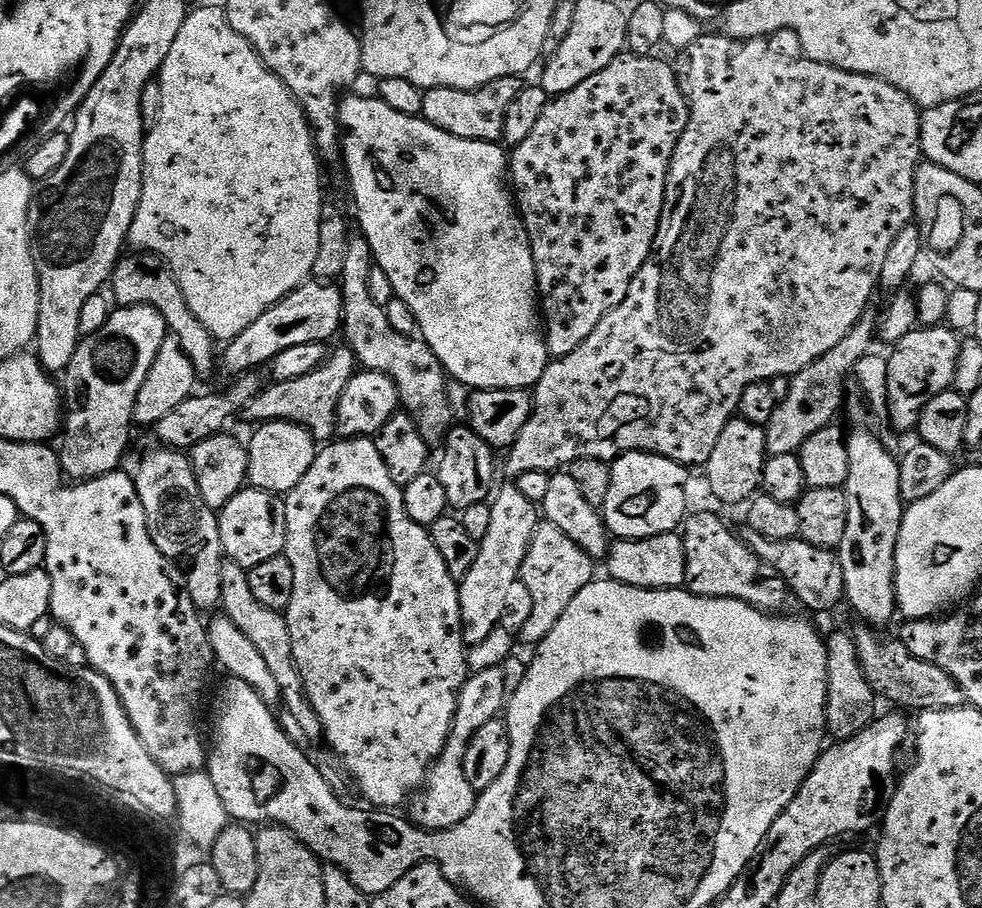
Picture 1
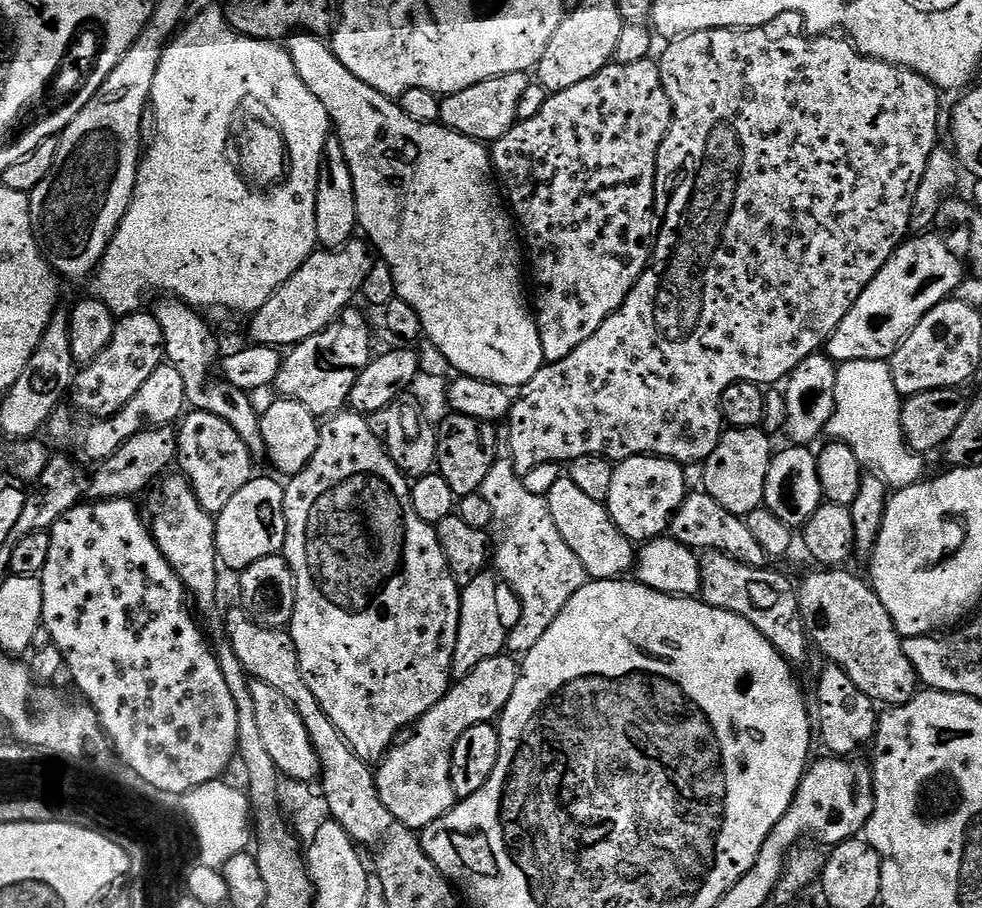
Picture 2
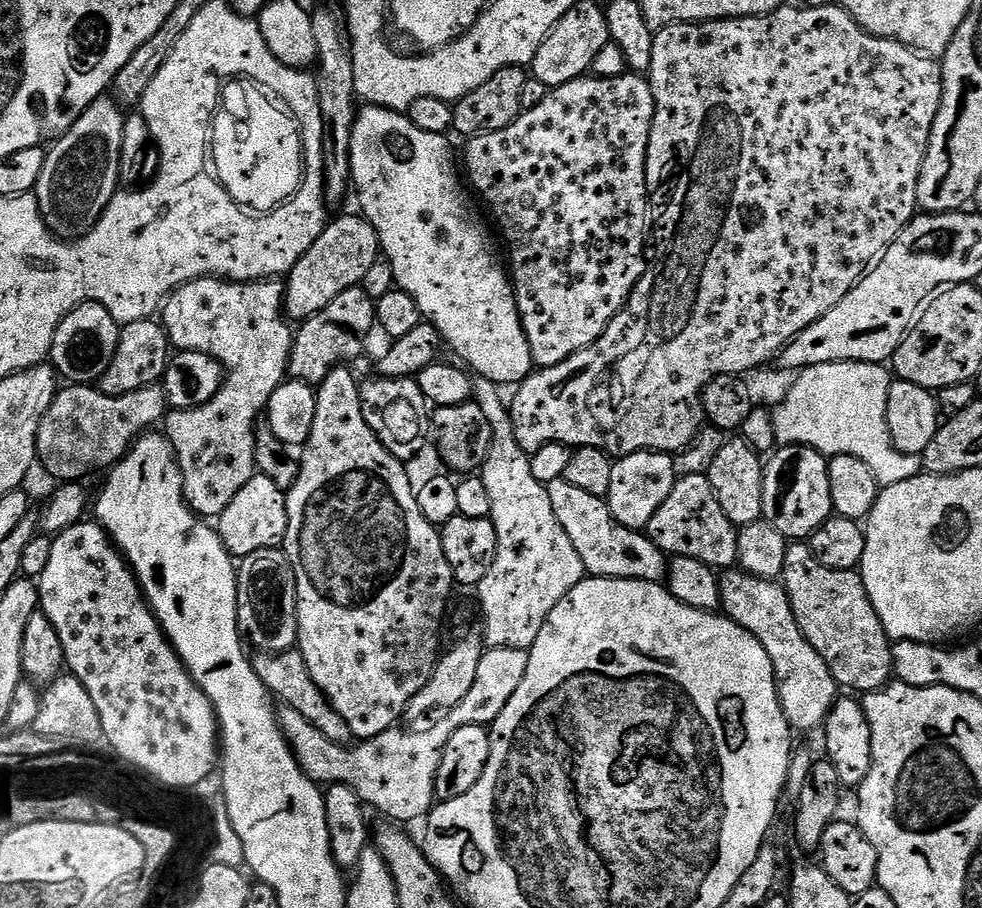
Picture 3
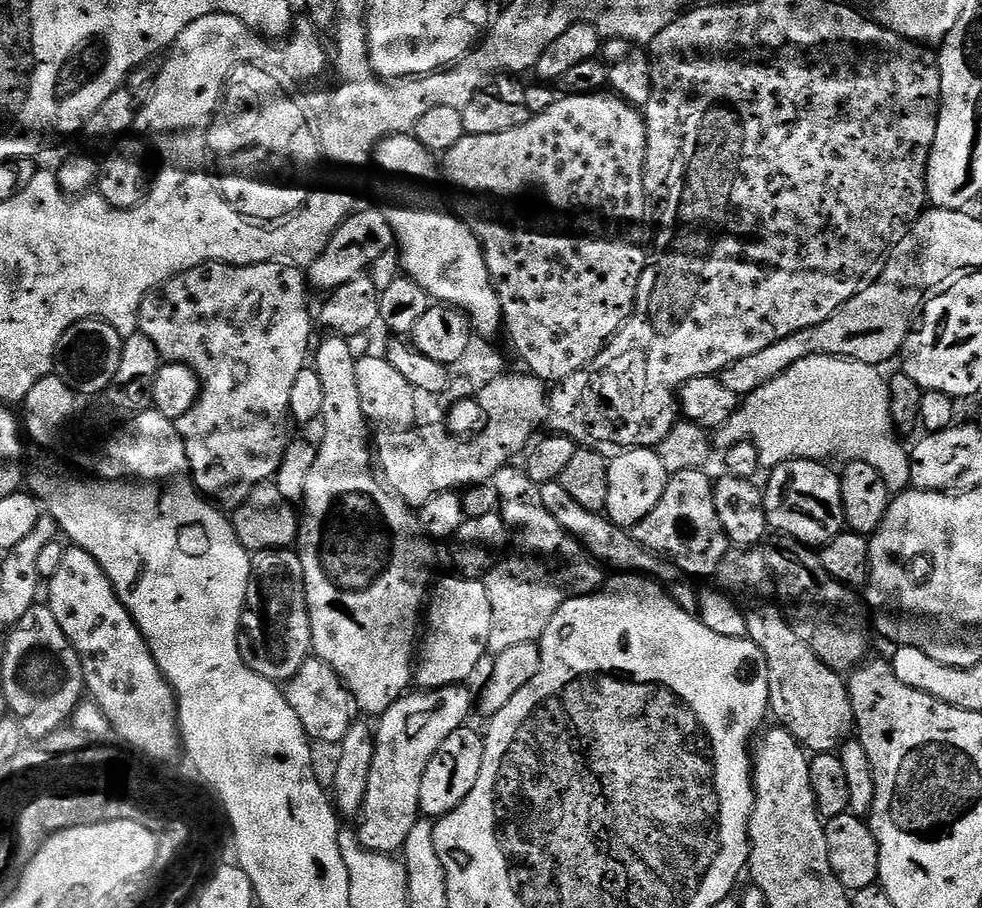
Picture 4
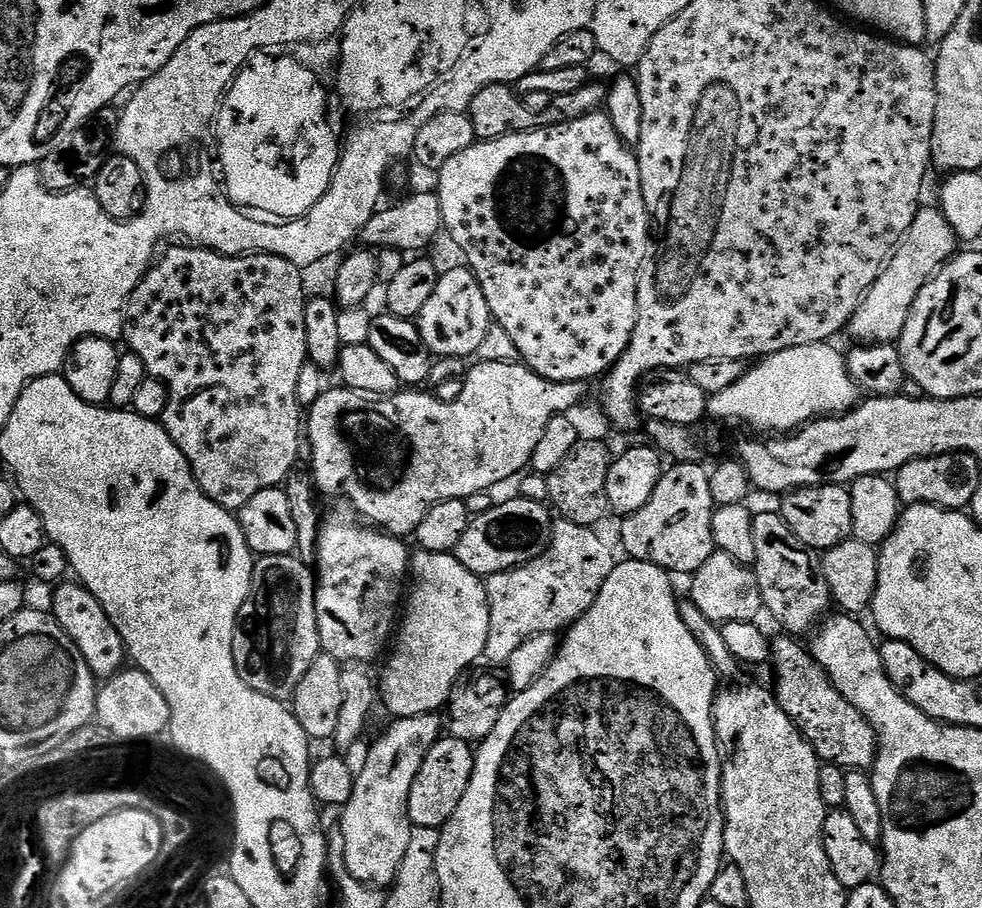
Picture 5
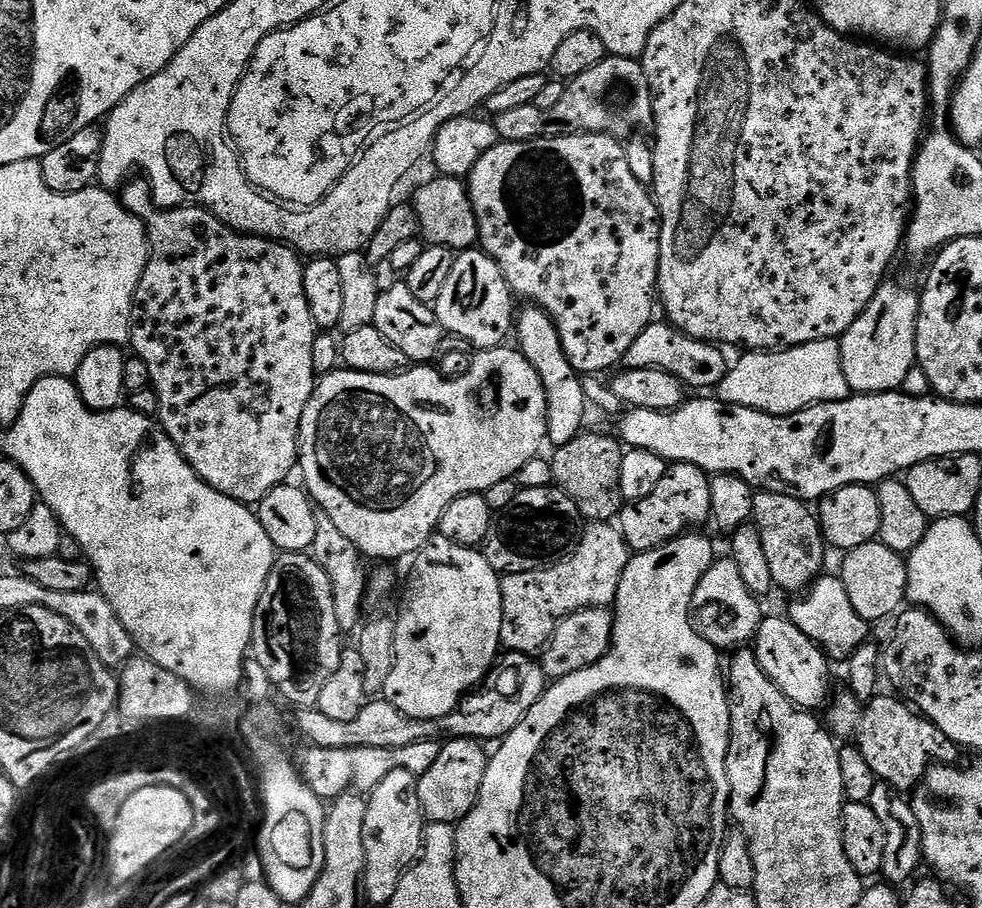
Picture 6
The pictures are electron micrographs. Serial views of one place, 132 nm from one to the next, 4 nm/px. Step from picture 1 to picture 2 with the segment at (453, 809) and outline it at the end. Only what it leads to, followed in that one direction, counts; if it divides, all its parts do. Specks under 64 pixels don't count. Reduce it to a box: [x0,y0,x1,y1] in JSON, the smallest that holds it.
[375,654,522,828]

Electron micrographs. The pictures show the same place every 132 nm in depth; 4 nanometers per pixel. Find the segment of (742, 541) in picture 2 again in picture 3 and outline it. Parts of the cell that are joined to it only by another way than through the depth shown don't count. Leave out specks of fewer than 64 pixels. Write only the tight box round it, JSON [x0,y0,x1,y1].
[646,474,740,570]

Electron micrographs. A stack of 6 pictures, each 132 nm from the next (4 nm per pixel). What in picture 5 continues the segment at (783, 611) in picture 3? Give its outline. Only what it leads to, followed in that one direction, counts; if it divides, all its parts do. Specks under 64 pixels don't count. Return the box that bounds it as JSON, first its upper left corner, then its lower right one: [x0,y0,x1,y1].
[770,634,876,770]

